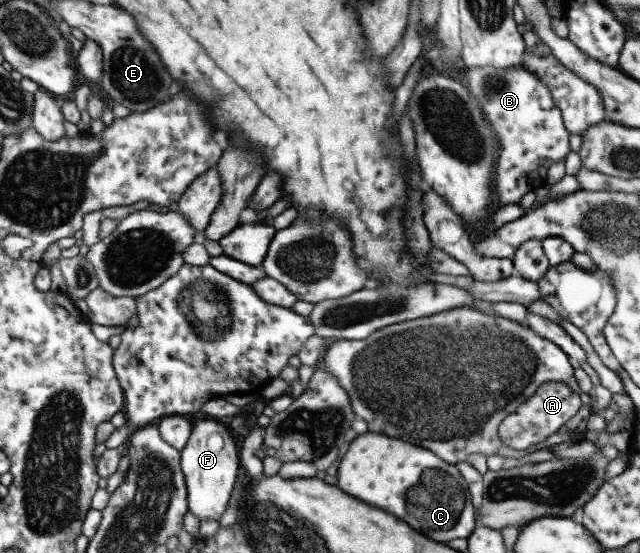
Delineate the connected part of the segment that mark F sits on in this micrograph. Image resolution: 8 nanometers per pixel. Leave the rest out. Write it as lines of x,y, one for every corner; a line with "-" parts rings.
205,417
195,421
186,445
180,452
180,470
183,472
187,492
187,511
200,521
217,521
231,495
237,469
240,467
237,449
226,427
216,419

